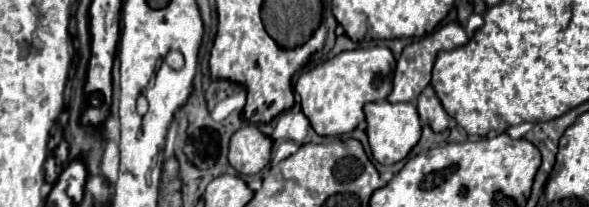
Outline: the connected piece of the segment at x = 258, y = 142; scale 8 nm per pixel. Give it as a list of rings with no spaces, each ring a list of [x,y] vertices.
[[[256,125],[238,129],[230,139],[228,161],[238,175],[254,175],[270,161],[272,139],[262,135]]]

